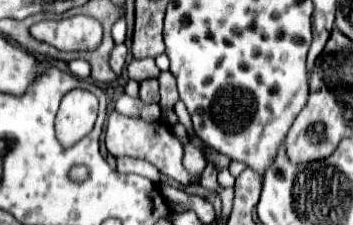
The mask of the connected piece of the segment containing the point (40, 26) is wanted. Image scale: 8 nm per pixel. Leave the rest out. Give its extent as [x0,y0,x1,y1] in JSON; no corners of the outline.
[30,16,103,51]

